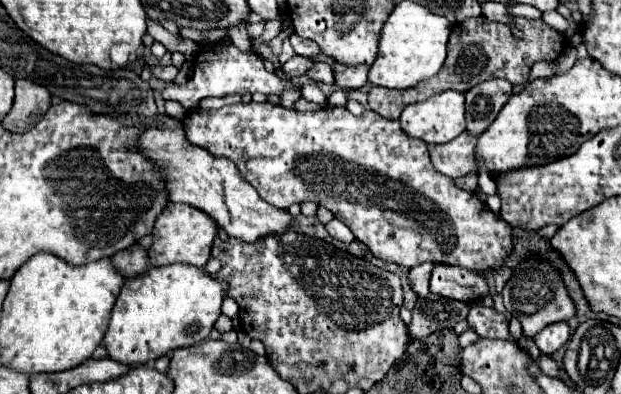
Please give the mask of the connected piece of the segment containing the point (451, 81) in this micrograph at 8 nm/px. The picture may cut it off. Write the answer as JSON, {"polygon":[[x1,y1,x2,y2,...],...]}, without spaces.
{"polygon":[[479,17,479,19,467,19,455,25,447,45,447,59,439,75,433,75,431,79,425,79,423,83,417,83,407,91,387,91,385,87,371,87,369,107,385,119,399,119,401,111,407,105,433,97,435,93,441,93,447,89,467,93,477,83,483,83,487,79,497,79,497,77,507,79,511,85,527,83,533,63,555,61,563,53,565,37,541,19,533,21,525,17,513,17,513,23,515,23,515,29,511,29,509,25,493,23,485,17]]}

